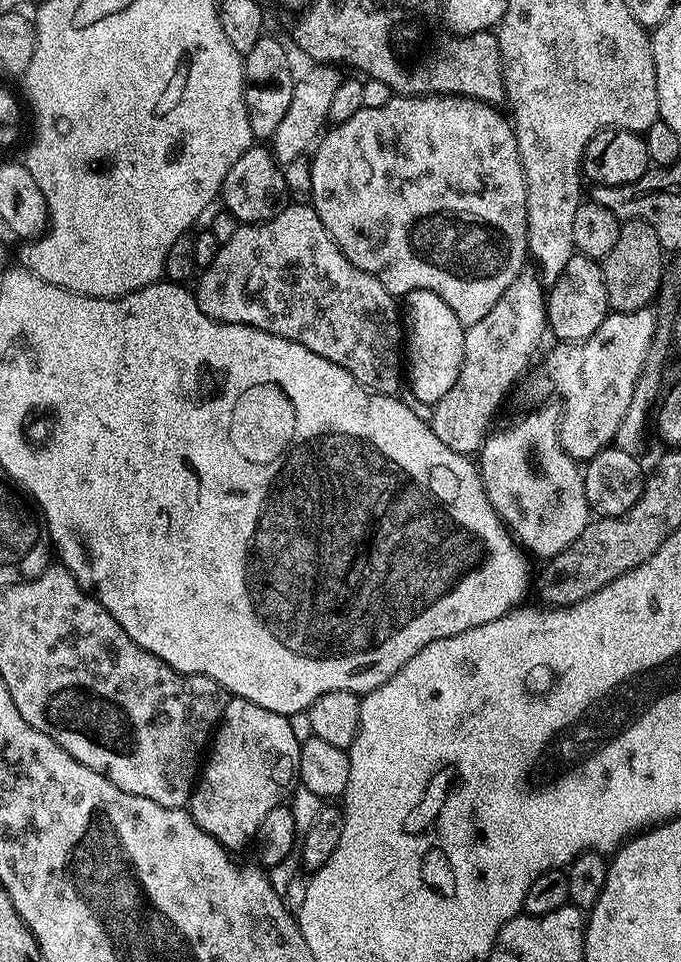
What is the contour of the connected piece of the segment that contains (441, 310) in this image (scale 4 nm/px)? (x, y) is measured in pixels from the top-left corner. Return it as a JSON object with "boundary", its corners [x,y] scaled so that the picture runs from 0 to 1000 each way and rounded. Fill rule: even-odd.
{"boundary":[[[608,301],[596,309],[596,399],[605,402],[609,419],[637,422],[667,401],[681,375],[683,338],[655,318],[643,306],[631,301]]]}

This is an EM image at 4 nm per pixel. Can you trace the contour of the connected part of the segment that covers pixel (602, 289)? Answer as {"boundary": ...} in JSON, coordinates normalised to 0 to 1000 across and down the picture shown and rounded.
{"boundary":[[[840,265],[831,279],[802,304],[802,334],[808,345],[822,356],[850,356],[866,351],[884,339],[894,326],[893,298],[887,292],[885,278],[863,266]]]}

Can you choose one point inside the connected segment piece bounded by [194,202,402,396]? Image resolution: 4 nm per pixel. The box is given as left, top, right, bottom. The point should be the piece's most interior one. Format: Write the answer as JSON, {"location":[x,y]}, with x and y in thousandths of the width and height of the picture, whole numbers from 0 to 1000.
{"location":[420,287]}

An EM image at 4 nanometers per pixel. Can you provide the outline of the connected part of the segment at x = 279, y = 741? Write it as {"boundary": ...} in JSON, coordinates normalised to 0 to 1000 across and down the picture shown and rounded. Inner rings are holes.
{"boundary":[[[336,727],[329,735],[329,742],[314,758],[308,769],[311,783],[304,783],[302,793],[297,798],[297,808],[286,818],[279,833],[282,853],[302,867],[320,873],[327,881],[345,884],[372,876],[376,864],[385,859],[391,846],[410,839],[417,822],[424,822],[423,814],[432,811],[441,792],[442,766],[435,766],[429,758],[430,749],[402,738],[391,738],[366,728]]]}

